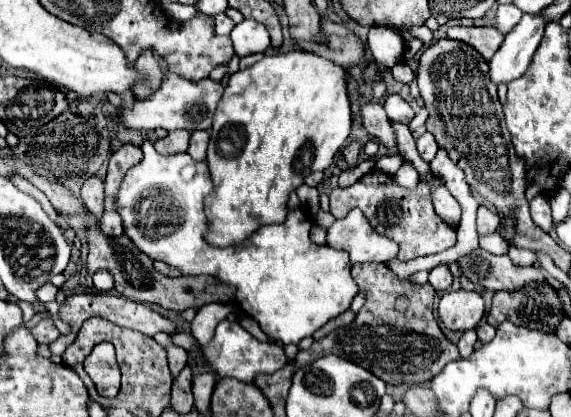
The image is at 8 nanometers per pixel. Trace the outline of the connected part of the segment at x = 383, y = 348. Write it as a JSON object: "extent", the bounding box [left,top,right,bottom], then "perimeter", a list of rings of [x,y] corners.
{"extent":[290,263,462,385],"perimeter":[[[382,263],[354,265],[352,279],[358,289],[366,293],[364,307],[350,325],[314,341],[308,351],[298,351],[296,359],[290,363],[292,369],[300,369],[324,355],[338,355],[356,365],[362,363],[364,369],[372,371],[384,383],[414,385],[428,383],[446,363],[462,359],[458,347],[446,339],[434,319],[432,305],[436,291],[428,283],[412,287],[408,281],[398,281]]]}

